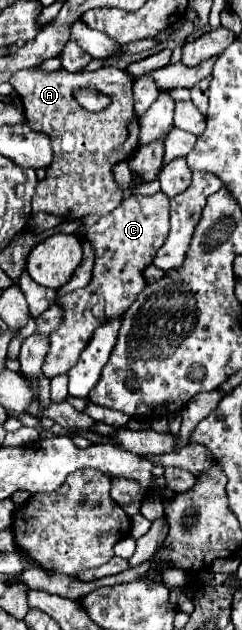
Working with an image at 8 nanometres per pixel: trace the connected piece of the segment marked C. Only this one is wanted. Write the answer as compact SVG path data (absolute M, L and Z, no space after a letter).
M163 192L153 196L131 194L127 196L113 212L99 218L87 232L85 238L95 246L95 266L91 282L67 294L59 300L65 308L63 324L57 332L49 334L51 350L43 364L43 374L53 378L57 374L65 374L77 360L81 350L87 346L93 330L109 318L121 316L137 298L137 294L145 288L143 268L153 262L155 252L163 246L165 236L169 232L169 198Z

